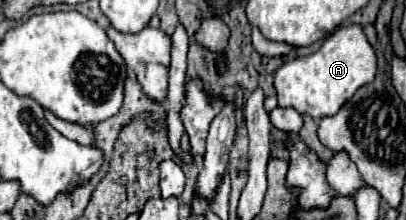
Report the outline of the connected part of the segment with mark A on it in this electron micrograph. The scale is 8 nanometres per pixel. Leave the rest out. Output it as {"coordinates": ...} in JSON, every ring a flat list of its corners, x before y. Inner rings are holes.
{"coordinates":[[339,26,317,52,289,60,275,72,279,106,295,108,299,114,309,114,313,118,333,116,357,92,357,88,369,84,375,78,375,72,377,56,363,34,363,26]]}

